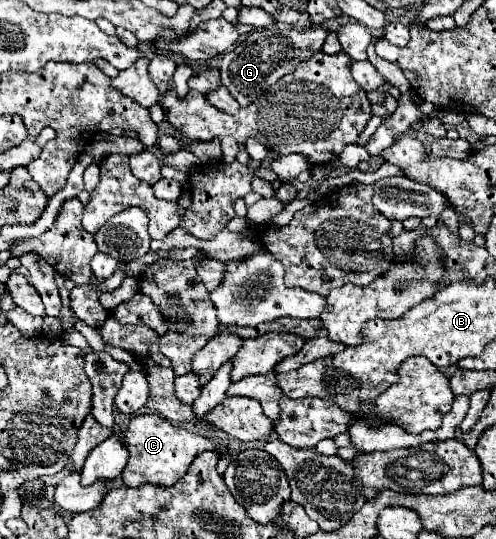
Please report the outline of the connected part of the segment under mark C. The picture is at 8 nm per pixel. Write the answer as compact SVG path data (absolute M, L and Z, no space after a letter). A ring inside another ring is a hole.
M156 414L134 416L124 434L124 444L130 452L128 464L122 472L126 486L140 486L140 484L172 486L188 472L192 460L198 454L202 454L206 450L212 450L218 456L224 454L220 444L214 444L212 440L208 440L204 436L198 436L180 426L174 426L170 420L164 420L162 416L156 416Z

